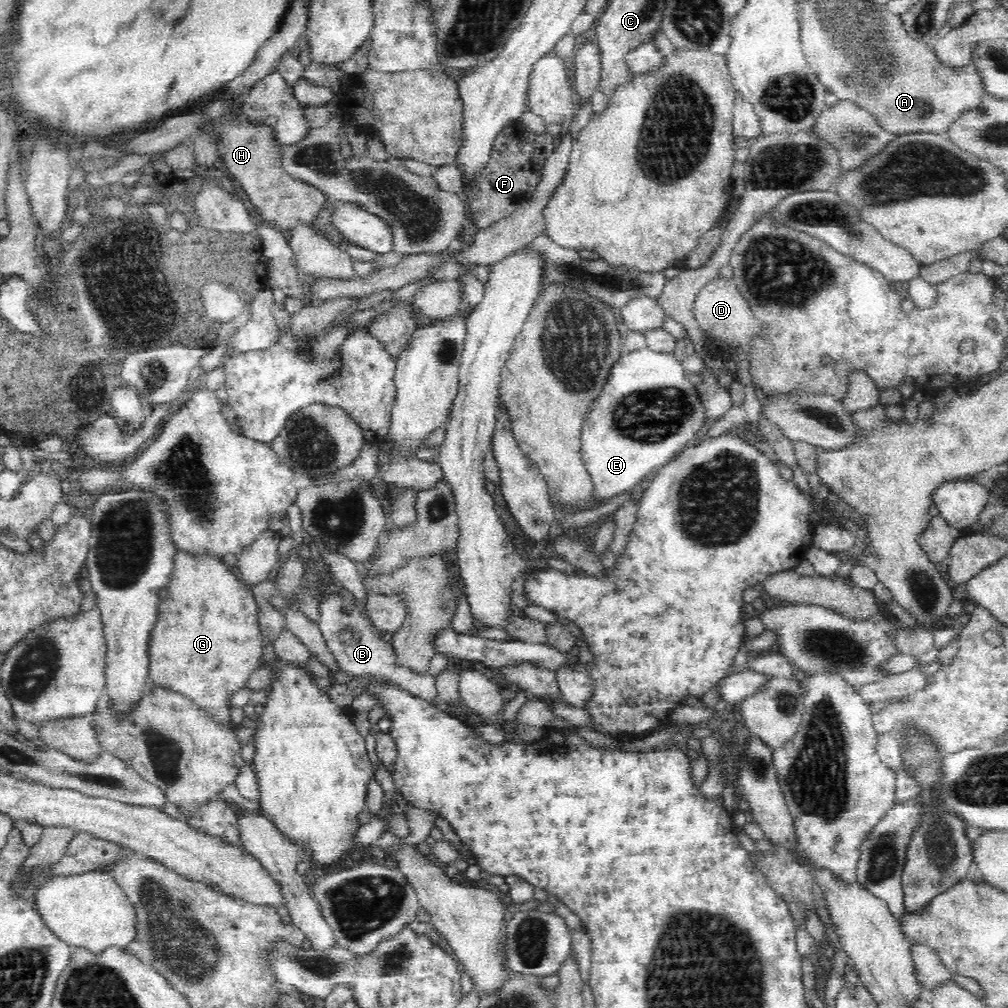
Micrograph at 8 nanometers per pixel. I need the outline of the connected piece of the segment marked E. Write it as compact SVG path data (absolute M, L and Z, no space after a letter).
M648 347L627 353L622 350L602 390L591 400L586 420L580 426L581 459L593 486L592 494L589 496L590 502L576 502L564 506L557 506L557 502L552 502L555 519L559 520L566 514L581 513L584 510L604 506L614 496L632 490L636 484L650 477L659 467L674 460L680 450L697 436L699 430L706 424L703 422L704 407L699 401L694 384L686 378L685 372L674 353L655 351Z

